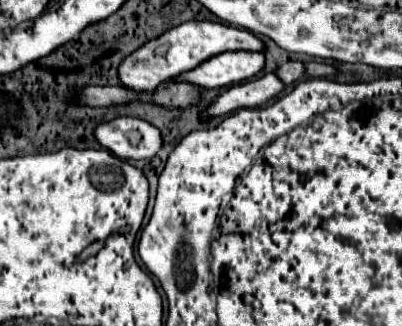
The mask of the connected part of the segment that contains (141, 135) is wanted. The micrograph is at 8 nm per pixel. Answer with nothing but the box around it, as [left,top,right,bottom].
[95,117,163,159]

